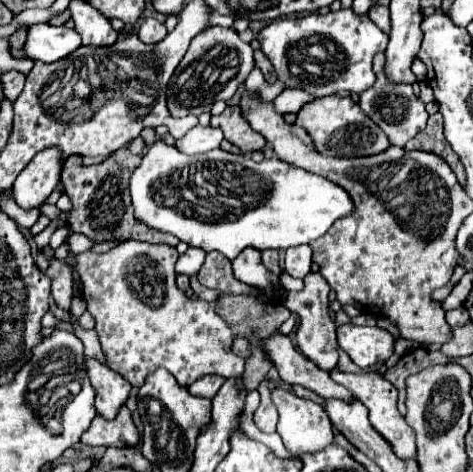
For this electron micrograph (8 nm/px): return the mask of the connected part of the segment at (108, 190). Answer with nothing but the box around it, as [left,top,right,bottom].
[62,146,180,246]

